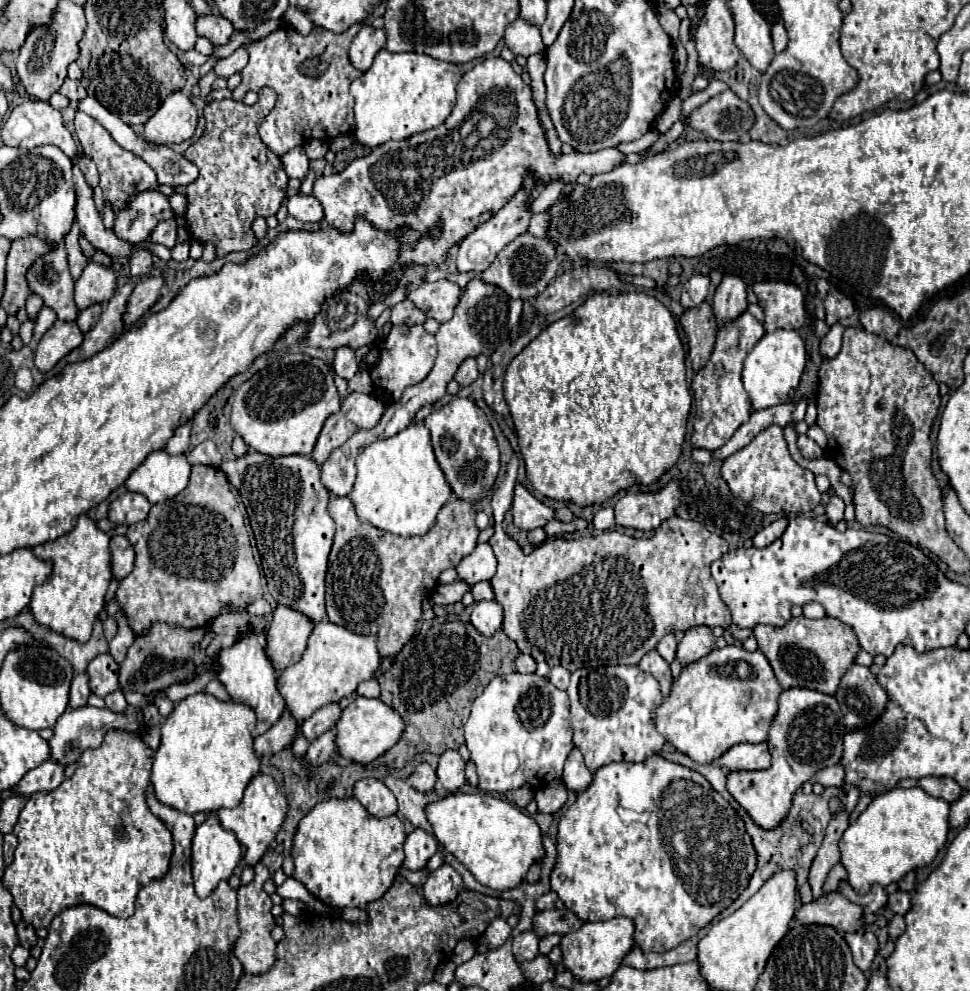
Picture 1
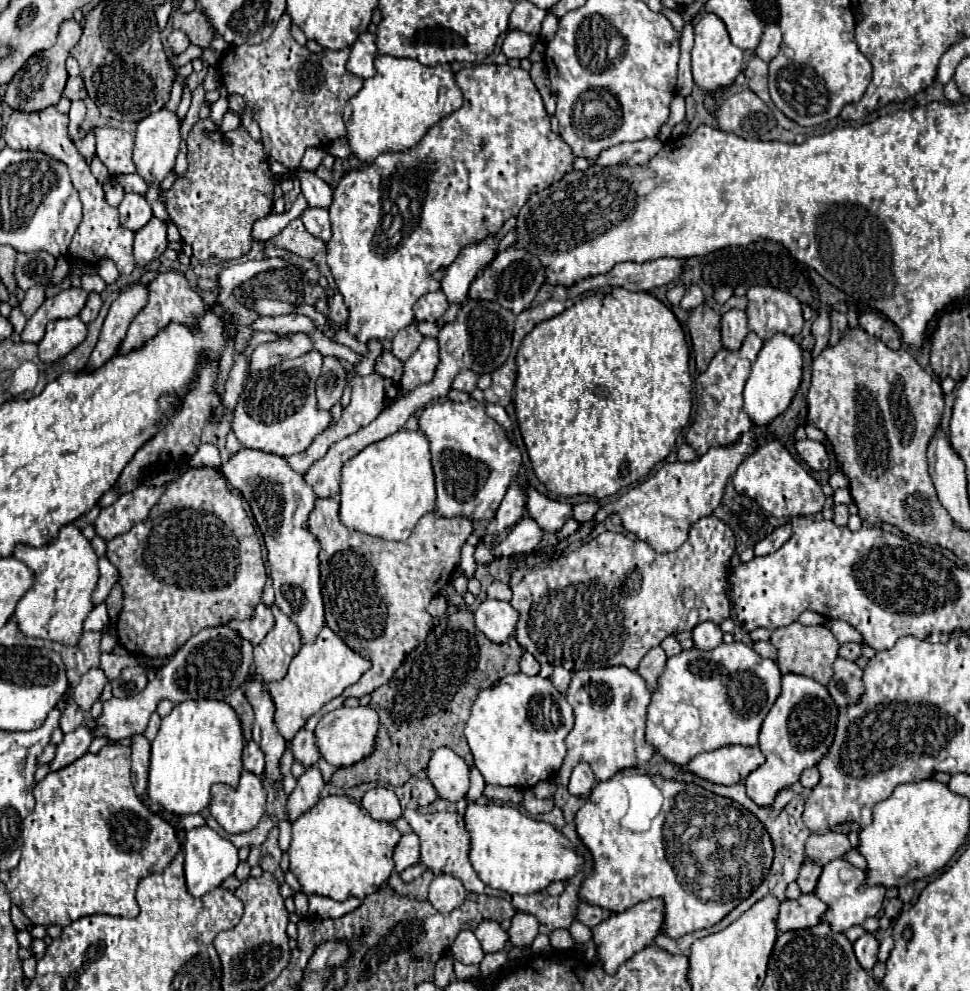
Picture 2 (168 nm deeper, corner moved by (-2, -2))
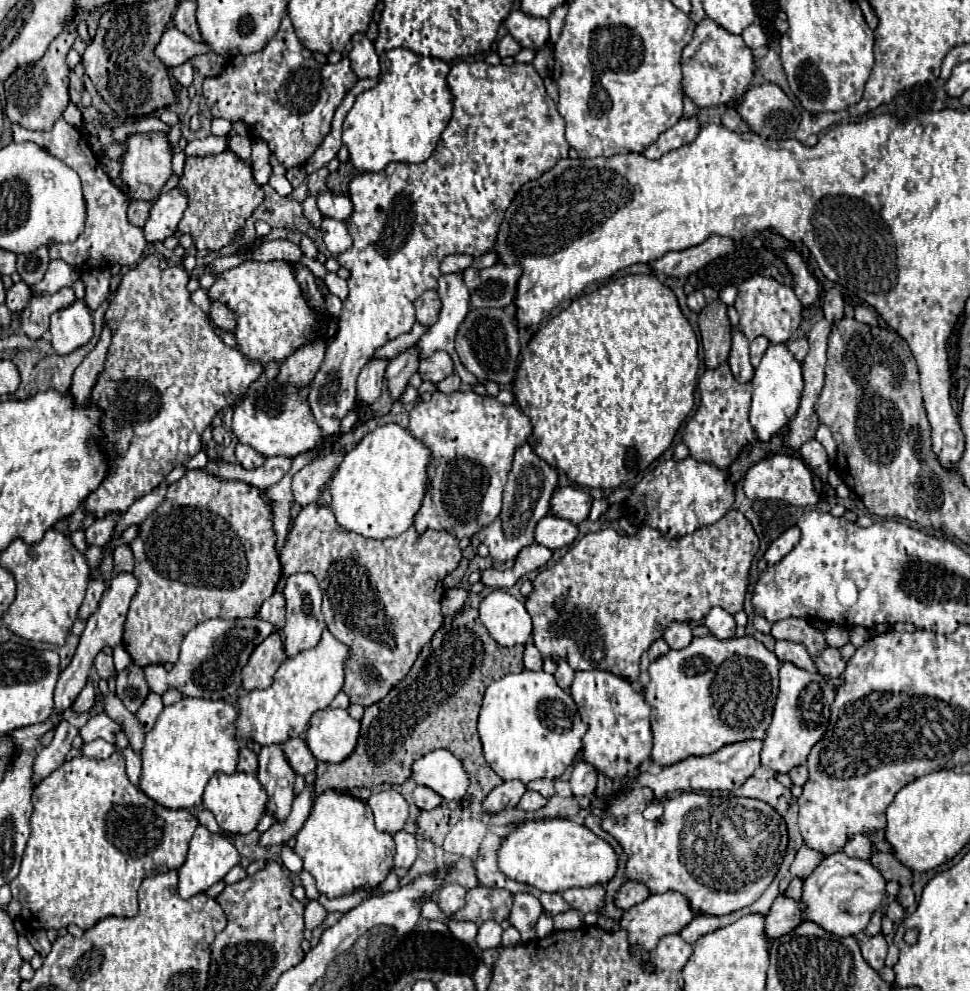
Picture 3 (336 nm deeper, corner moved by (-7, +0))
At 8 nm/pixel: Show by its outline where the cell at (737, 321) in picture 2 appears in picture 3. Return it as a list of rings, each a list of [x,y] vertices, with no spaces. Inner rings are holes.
[[[737,326],[737,330],[733,330],[733,344],[731,344],[731,352],[729,352],[729,366],[733,376],[739,382],[749,382],[753,378],[753,366],[749,362],[749,340],[743,334],[741,326]]]

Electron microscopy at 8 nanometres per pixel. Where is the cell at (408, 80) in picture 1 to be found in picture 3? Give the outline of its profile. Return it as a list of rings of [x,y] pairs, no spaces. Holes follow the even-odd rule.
[[[397,48],[383,52],[379,64],[379,84],[359,94],[343,120],[343,144],[349,148],[351,164],[367,172],[381,172],[389,162],[427,160],[451,118],[455,100],[447,86],[449,66],[439,58],[423,58]]]

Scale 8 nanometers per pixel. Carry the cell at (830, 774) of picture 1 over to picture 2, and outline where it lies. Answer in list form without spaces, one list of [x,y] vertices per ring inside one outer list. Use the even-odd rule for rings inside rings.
[[[806,768],[800,774],[800,784],[804,788],[814,788],[814,784],[818,784],[818,770],[816,768]]]

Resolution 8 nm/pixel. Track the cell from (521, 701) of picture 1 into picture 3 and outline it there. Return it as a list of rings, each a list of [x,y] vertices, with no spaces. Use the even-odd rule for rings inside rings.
[[[523,670],[491,682],[477,728],[491,770],[503,780],[521,780],[523,784],[539,778],[561,778],[579,754],[581,738],[587,732],[573,698],[543,670]]]

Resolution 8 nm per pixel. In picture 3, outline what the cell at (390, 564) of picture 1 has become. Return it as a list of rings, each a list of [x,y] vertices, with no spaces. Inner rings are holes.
[[[313,502],[301,506],[293,530],[289,534],[287,546],[281,552],[281,572],[285,576],[299,570],[315,574],[323,592],[323,616],[327,622],[327,630],[351,648],[343,686],[343,692],[349,696],[351,704],[371,706],[407,676],[421,648],[433,638],[433,634],[443,624],[443,578],[457,568],[461,558],[463,552],[459,548],[459,540],[445,530],[427,528],[423,534],[419,534],[415,526],[411,526],[397,538],[369,540],[355,532],[343,530],[335,522],[335,514],[331,514],[329,504]]]

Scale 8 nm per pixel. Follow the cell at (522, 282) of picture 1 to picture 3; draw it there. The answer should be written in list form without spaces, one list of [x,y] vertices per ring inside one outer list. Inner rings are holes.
[[[495,264],[483,270],[467,268],[463,274],[473,308],[507,308],[515,300],[519,274],[523,274],[523,270],[521,266]]]

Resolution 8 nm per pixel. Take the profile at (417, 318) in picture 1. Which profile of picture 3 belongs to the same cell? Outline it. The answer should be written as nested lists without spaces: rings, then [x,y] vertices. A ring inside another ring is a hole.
[[[417,344],[409,346],[399,356],[389,360],[385,376],[389,380],[389,392],[391,392],[393,400],[397,396],[401,396],[401,392],[405,390],[411,374],[417,372],[417,366],[419,366],[419,348],[417,348]]]

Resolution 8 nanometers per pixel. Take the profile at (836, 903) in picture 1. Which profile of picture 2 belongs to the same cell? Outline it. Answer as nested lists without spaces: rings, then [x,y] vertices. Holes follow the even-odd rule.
[[[802,894],[798,900],[784,900],[778,908],[776,928],[780,932],[788,930],[804,930],[822,922],[822,914],[826,912],[826,904],[818,900],[814,894]]]

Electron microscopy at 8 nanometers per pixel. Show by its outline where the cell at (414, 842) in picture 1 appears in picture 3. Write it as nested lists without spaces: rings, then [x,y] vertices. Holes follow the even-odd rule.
[[[405,830],[395,834],[395,844],[397,844],[397,854],[395,854],[395,868],[411,868],[411,864],[417,858],[417,838],[415,834],[409,834]]]

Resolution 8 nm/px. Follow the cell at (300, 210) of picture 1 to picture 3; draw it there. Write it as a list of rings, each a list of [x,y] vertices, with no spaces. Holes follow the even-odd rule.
[[[323,218],[321,220],[321,232],[323,232],[323,242],[327,246],[327,250],[337,256],[343,250],[347,250],[351,246],[351,236],[347,234],[345,222],[333,220],[333,218]]]

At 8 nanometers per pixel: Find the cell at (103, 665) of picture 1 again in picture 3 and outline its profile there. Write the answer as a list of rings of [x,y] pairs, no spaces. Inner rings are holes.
[[[89,680],[87,686],[81,690],[81,694],[77,696],[77,700],[73,702],[71,708],[75,712],[87,712],[93,706],[93,702],[95,702],[95,684]]]

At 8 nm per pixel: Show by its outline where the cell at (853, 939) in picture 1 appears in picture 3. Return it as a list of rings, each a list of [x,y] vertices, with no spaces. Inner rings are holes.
[[[877,934],[877,936],[867,938],[867,942],[861,944],[861,952],[863,952],[863,958],[867,960],[867,964],[873,970],[879,972],[883,968],[885,956],[887,956],[887,942],[885,942],[883,934]]]

